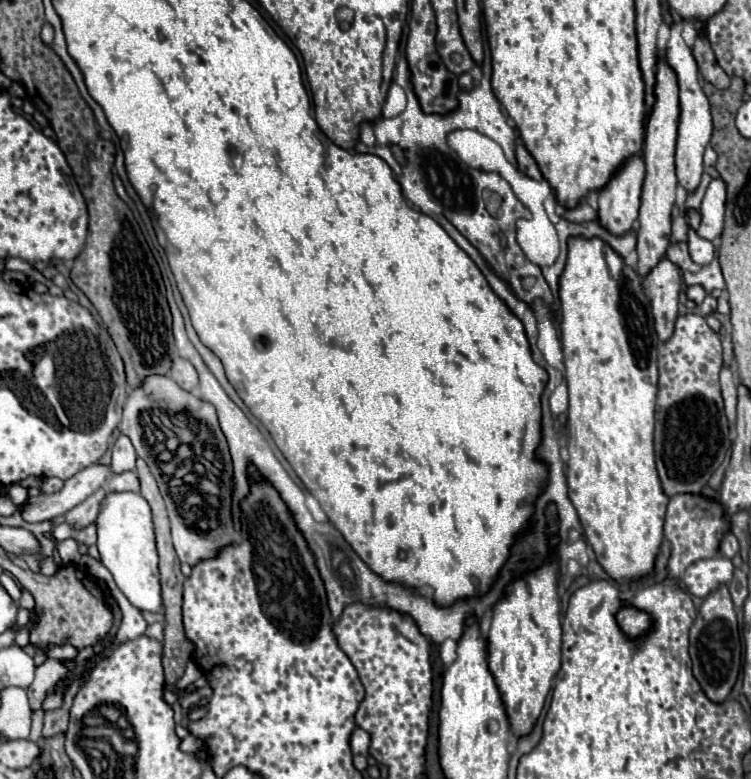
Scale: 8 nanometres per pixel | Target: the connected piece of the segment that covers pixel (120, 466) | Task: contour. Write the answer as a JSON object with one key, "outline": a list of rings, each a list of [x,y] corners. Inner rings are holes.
{"outline":[[[120,435],[114,443],[112,449],[112,463],[110,463],[114,473],[122,471],[134,471],[136,469],[136,453],[132,447],[132,441],[126,435]]]}

